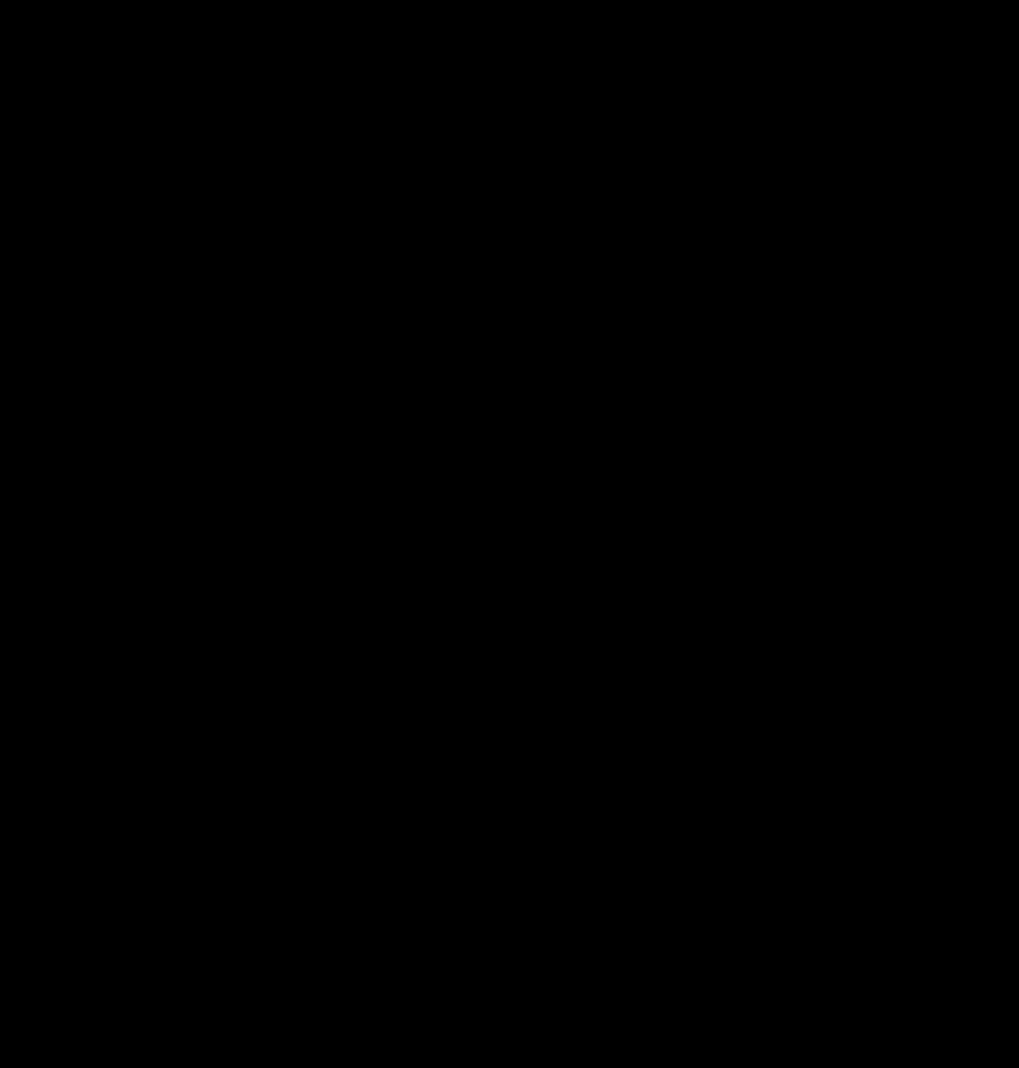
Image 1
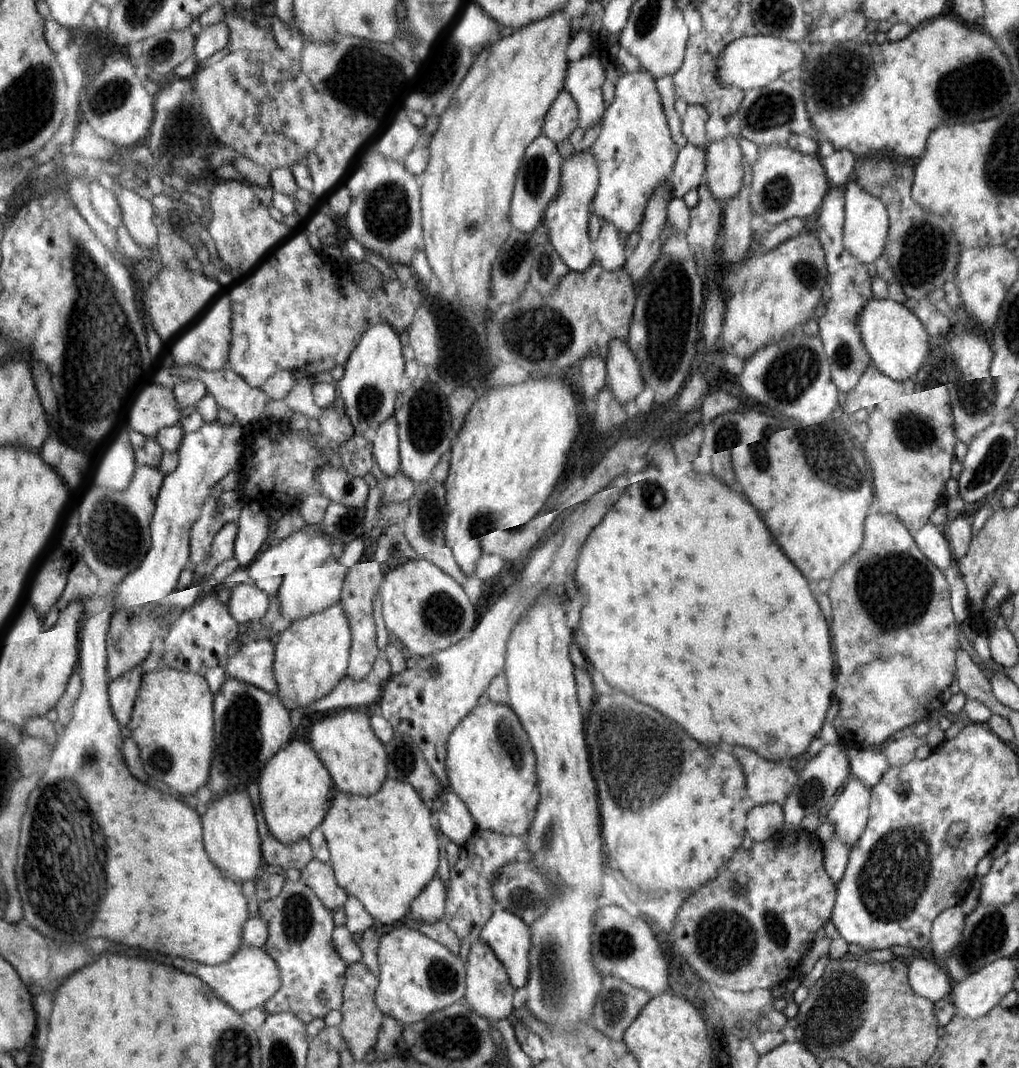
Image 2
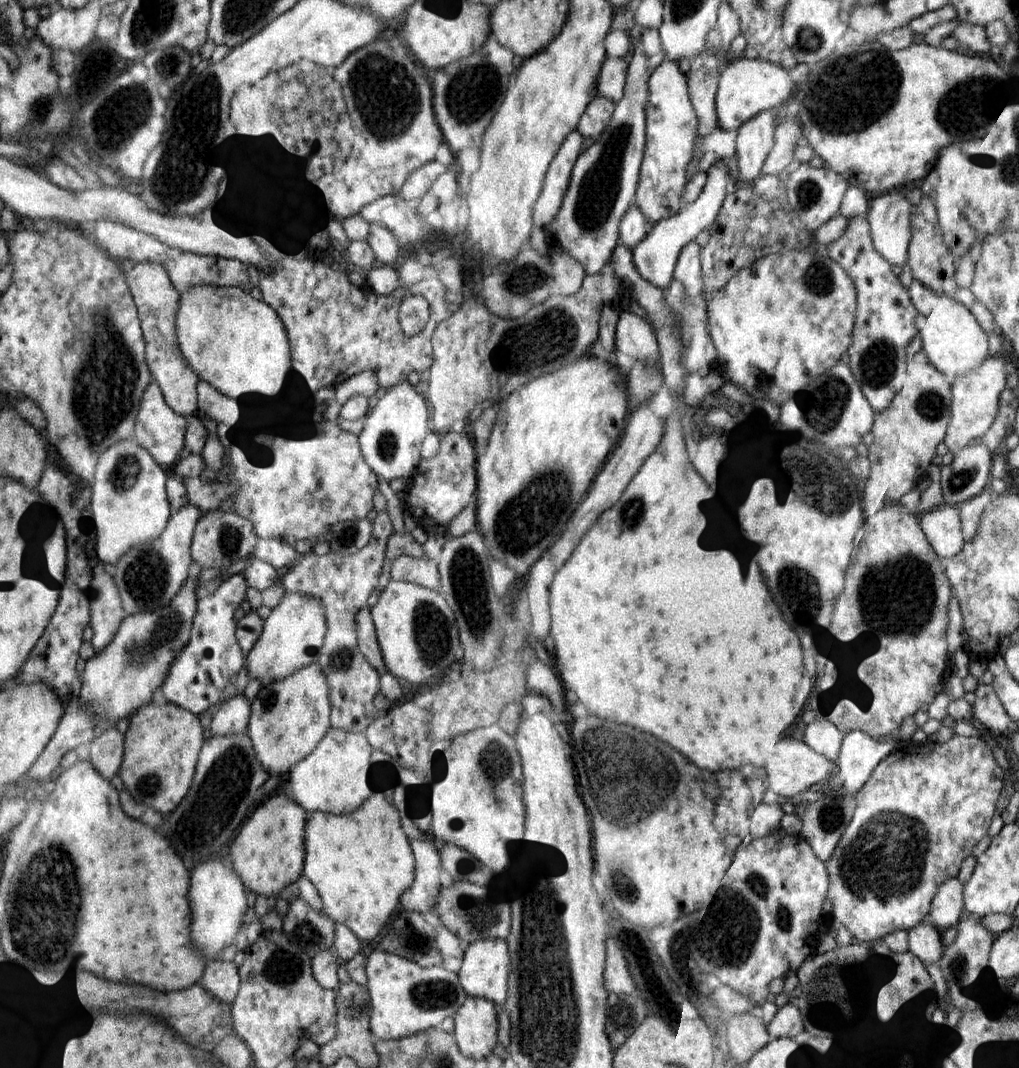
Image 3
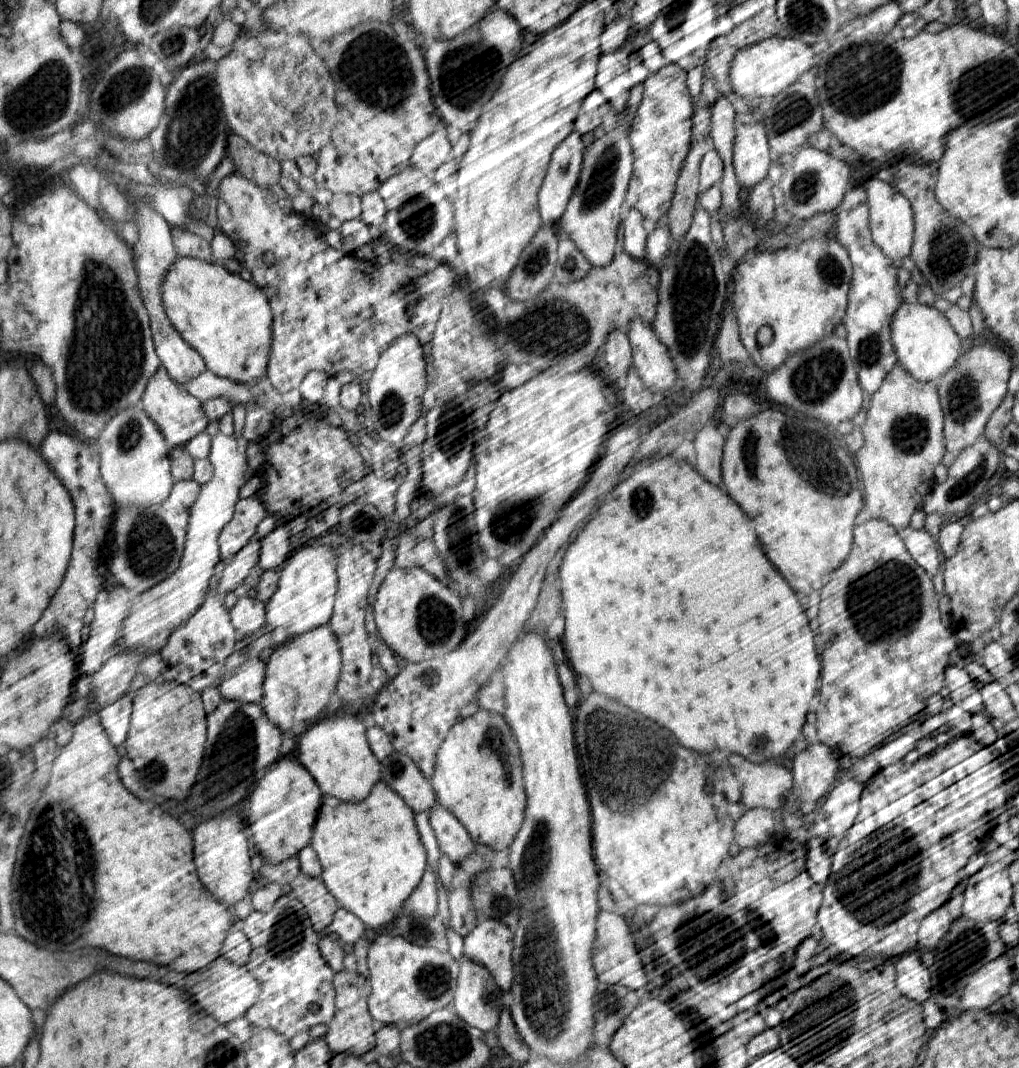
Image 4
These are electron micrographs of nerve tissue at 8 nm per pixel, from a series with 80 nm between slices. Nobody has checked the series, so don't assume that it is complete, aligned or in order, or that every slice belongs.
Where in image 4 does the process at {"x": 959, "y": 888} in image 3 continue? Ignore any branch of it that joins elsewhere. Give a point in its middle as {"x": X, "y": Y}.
{"x": 934, "y": 929}

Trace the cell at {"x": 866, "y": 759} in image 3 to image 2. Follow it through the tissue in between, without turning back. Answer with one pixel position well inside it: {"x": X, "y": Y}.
{"x": 850, "y": 815}

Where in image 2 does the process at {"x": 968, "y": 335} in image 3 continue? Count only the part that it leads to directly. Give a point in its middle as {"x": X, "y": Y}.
{"x": 897, "y": 341}

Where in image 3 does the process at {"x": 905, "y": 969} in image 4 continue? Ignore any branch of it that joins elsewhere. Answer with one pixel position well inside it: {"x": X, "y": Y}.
{"x": 925, "y": 942}

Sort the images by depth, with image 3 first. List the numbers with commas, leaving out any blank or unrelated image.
3, 4, 2

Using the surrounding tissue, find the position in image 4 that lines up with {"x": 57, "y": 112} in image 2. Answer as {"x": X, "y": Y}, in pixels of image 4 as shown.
{"x": 69, "y": 104}

